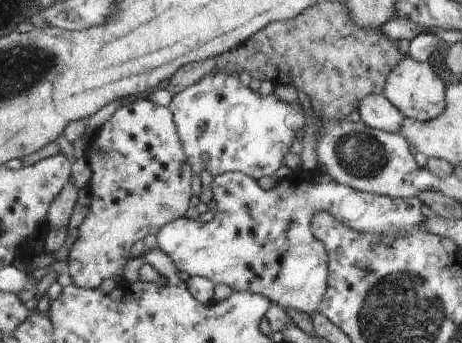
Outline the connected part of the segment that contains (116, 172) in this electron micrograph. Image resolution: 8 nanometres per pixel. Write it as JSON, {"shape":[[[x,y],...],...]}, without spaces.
{"shape":[[[141,99],[119,109],[119,111],[105,123],[104,128],[87,144],[85,155],[93,171],[92,181],[88,188],[92,196],[92,202],[90,203],[89,214],[79,227],[80,234],[71,247],[69,262],[64,269],[67,270],[67,273],[71,279],[73,279],[74,285],[81,288],[97,288],[101,283],[105,283],[105,281],[114,281],[117,284],[122,284],[124,282],[124,272],[126,271],[127,263],[132,257],[132,250],[135,243],[138,243],[140,240],[145,240],[149,235],[156,235],[165,225],[173,222],[175,219],[183,219],[183,215],[185,215],[185,211],[187,211],[187,207],[189,207],[187,201],[189,201],[189,197],[191,197],[191,191],[189,191],[191,169],[186,163],[185,153],[183,152],[178,134],[175,133],[175,119],[171,109],[161,107],[161,105],[157,105],[157,103],[153,103],[153,101],[149,99]]]}

